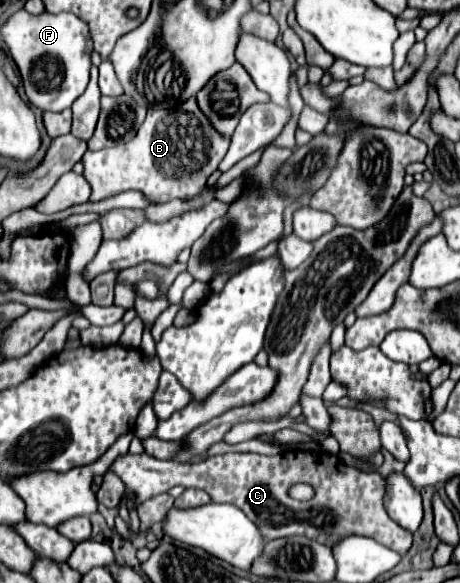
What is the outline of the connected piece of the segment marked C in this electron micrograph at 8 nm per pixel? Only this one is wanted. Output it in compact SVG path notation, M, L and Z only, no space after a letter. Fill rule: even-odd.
M125 453L119 455L113 465L109 467L111 473L121 477L121 481L127 485L127 491L133 491L137 495L137 503L155 497L159 493L169 491L175 485L183 487L193 487L193 489L203 489L211 495L213 503L231 503L239 507L259 529L263 539L277 539L277 537L289 537L289 535L305 535L309 539L317 539L319 543L333 547L341 539L349 535L365 535L373 537L385 547L397 551L399 555L405 555L411 547L411 531L403 529L397 525L385 511L383 507L383 495L385 495L385 479L377 475L375 471L359 471L351 469L349 471L337 471L339 467L339 457L337 461L317 461L315 455L307 453L297 453L297 455L259 455L259 453L225 453L217 457L209 457L207 461L201 463L175 463L175 461L159 461L155 457L149 457L147 453L133 455ZM295 483L309 483L315 489L315 497L307 503L295 501L289 497L289 487Z

